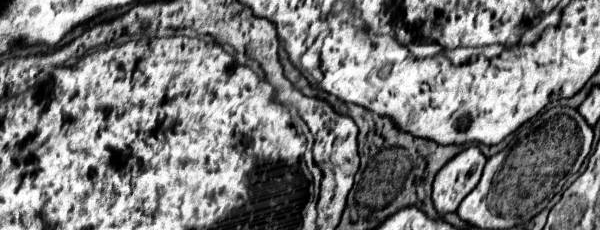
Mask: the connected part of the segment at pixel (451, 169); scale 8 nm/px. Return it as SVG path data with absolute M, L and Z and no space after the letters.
M468 148L454 156L436 174L432 184L432 202L438 214L456 212L458 204L476 188L486 158L478 148Z

